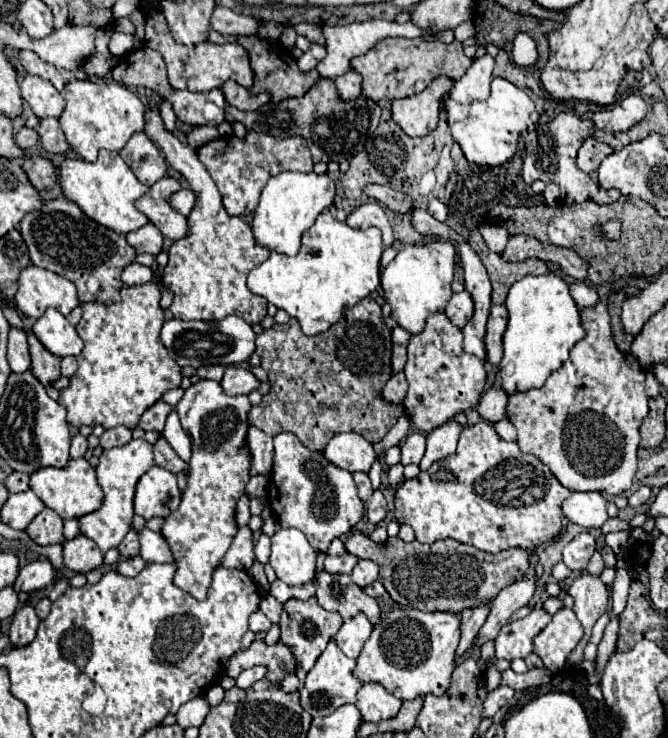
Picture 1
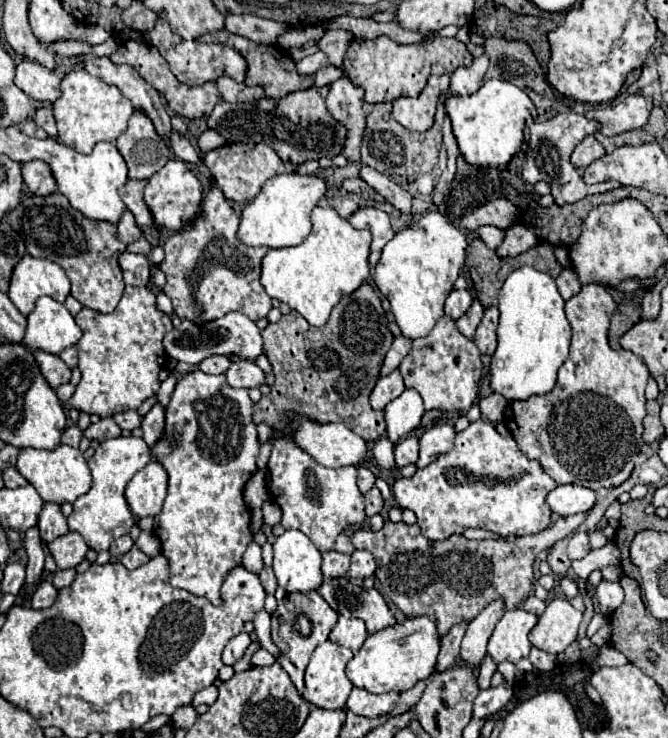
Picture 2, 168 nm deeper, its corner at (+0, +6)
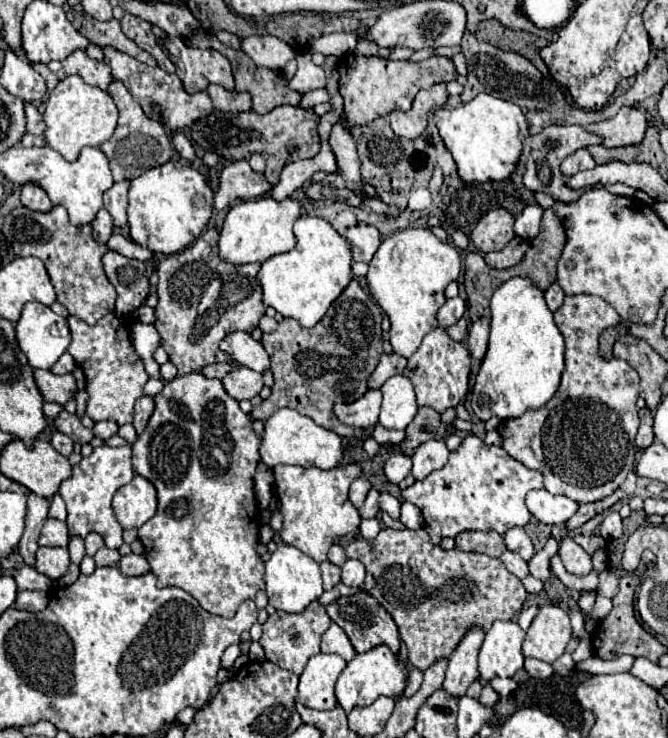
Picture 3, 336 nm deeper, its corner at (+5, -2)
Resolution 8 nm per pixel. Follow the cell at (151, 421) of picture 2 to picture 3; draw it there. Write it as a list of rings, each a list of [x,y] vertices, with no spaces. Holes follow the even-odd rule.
[[[139,397],[135,401],[135,415],[133,415],[133,427],[137,433],[143,433],[143,425],[147,425],[151,413],[155,409],[155,403],[153,403],[153,397]]]

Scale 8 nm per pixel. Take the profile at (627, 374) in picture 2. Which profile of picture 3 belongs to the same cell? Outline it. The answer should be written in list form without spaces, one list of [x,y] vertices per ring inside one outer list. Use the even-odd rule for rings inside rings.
[[[595,295],[565,297],[563,305],[553,313],[553,317],[565,339],[565,371],[559,391],[545,407],[537,411],[531,409],[519,419],[507,419],[497,431],[503,439],[503,449],[513,459],[543,475],[543,485],[549,493],[565,495],[577,503],[593,503],[611,495],[635,467],[635,435],[639,428],[635,403],[639,398],[639,375],[625,361],[605,361],[597,353],[597,339],[601,331],[621,323],[619,313],[607,301]]]

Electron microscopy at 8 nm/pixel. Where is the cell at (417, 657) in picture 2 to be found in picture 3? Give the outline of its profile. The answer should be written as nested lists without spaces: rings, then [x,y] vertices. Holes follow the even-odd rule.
[[[379,645],[367,653],[357,653],[347,663],[347,667],[337,679],[335,699],[337,699],[337,705],[345,709],[345,713],[351,713],[351,709],[367,707],[381,695],[393,697],[393,699],[399,697],[405,689],[405,679],[407,679],[407,667],[399,659],[395,659],[395,655],[385,645]]]

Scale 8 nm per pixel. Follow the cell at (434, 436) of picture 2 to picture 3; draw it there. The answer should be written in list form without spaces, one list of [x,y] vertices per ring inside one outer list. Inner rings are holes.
[[[427,441],[423,445],[417,447],[415,455],[413,455],[413,471],[411,475],[417,481],[423,481],[431,471],[441,469],[447,463],[449,457],[449,449],[445,445],[445,441]]]

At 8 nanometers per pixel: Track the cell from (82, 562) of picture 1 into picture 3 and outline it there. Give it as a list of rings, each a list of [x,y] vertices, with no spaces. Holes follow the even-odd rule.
[[[39,547],[35,555],[35,569],[49,579],[59,579],[67,573],[69,551],[63,547]]]

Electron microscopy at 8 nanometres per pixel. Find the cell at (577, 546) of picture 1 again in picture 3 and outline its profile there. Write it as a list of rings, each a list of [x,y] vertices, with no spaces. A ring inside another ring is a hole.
[[[571,537],[561,539],[559,557],[561,557],[565,569],[573,575],[587,575],[593,569],[591,555],[587,551],[583,551]]]

